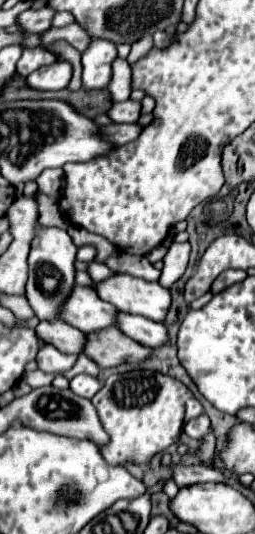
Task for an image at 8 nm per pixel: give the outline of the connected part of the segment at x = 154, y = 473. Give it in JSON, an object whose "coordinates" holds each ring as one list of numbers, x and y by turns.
{"coordinates":[[159,454,151,458,151,464,147,466,147,472,143,476,145,482,157,482,157,480,163,480,163,478,169,478,171,476,171,470,167,468,161,468,159,466]]}

